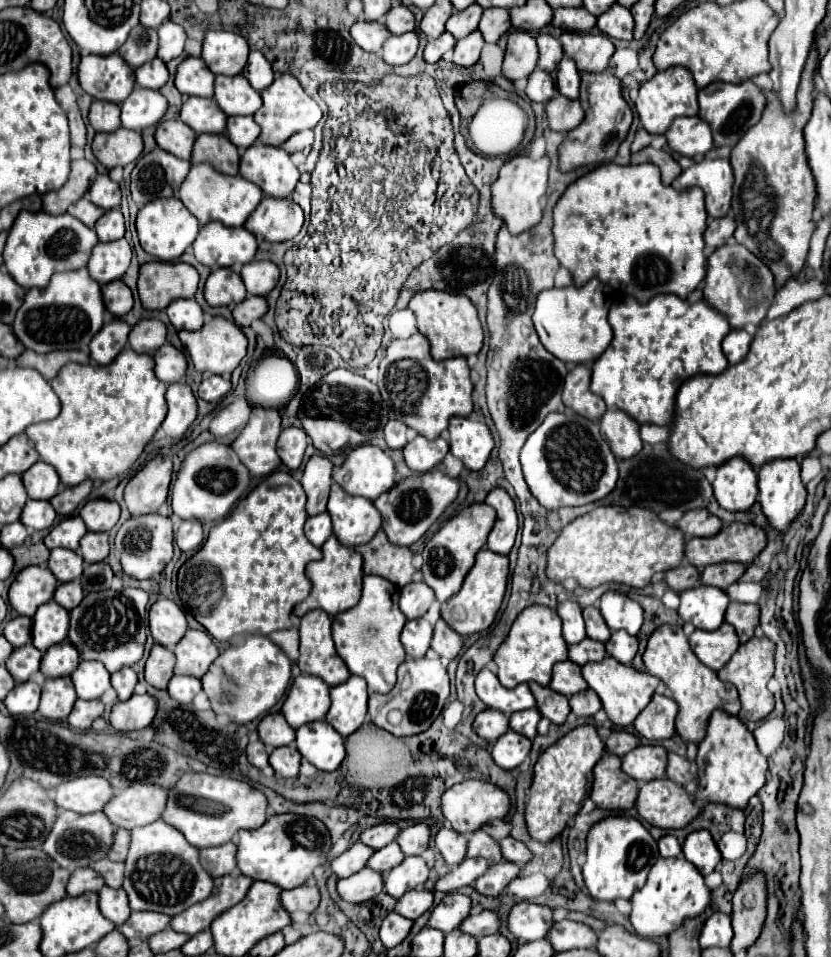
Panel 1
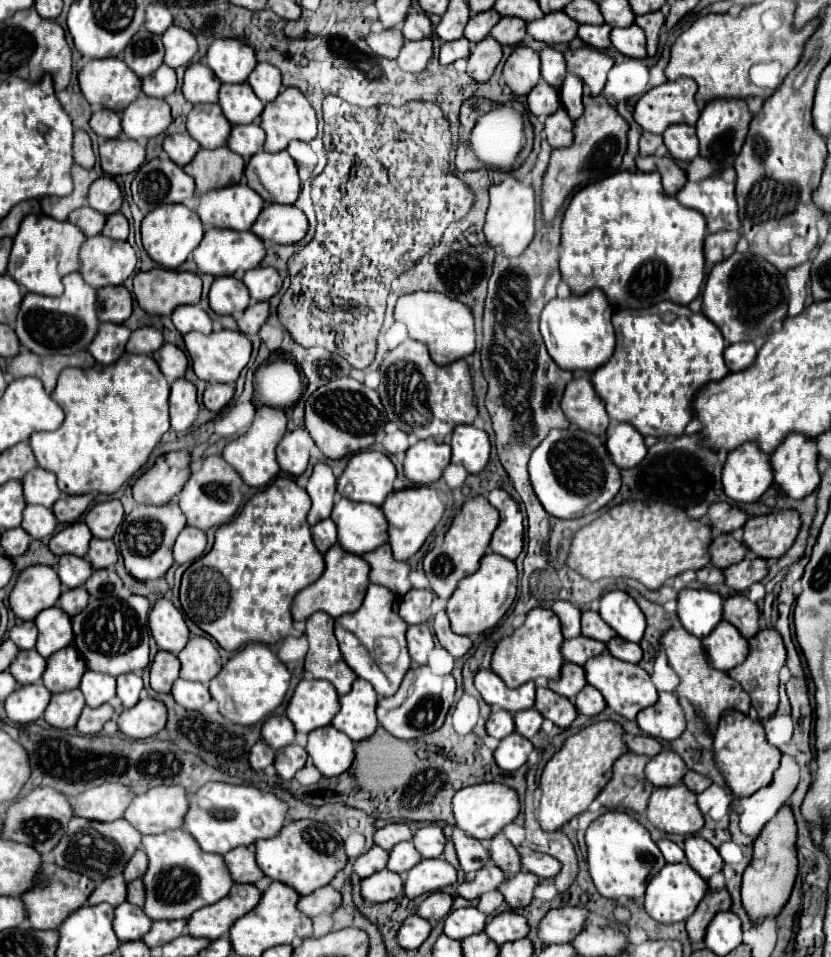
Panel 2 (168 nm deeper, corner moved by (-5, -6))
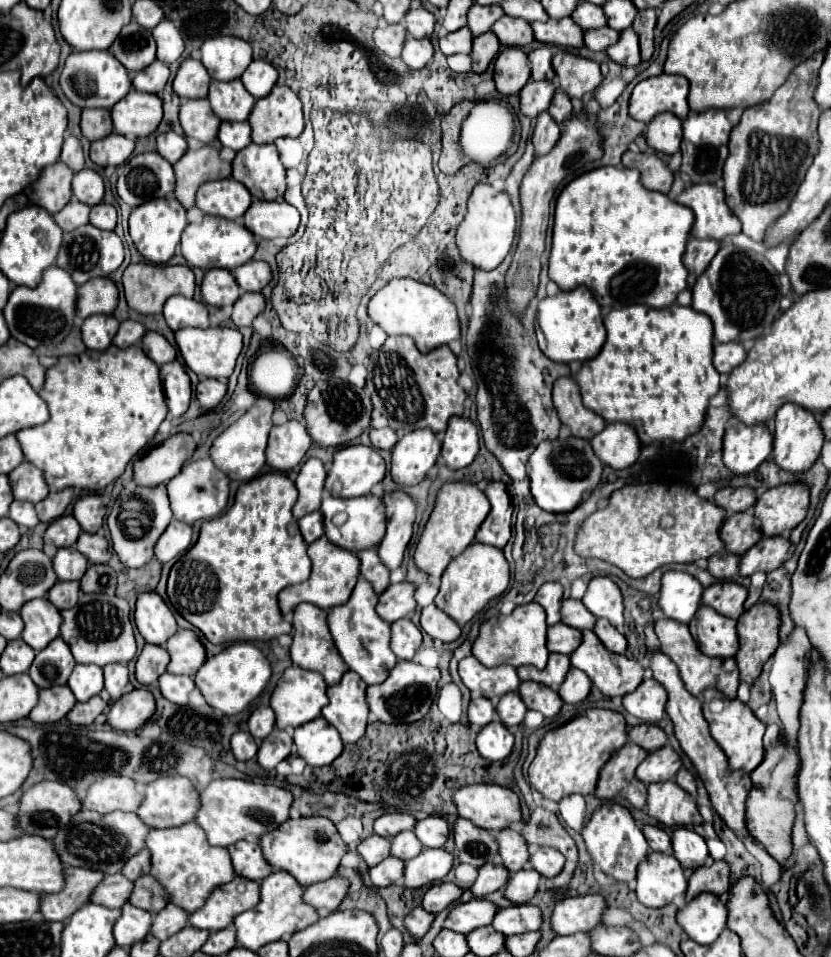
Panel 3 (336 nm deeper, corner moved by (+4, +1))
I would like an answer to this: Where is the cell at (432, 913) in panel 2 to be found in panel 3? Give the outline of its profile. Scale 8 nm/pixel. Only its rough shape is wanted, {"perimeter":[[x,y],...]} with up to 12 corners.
{"perimeter":[[451,882],[433,884],[421,900],[431,914],[445,910],[463,890]]}

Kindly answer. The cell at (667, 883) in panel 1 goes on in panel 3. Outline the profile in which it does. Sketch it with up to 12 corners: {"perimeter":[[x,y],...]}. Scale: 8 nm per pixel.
{"perimeter":[[651,852],[637,868],[637,898],[663,908],[685,894],[675,856]]}

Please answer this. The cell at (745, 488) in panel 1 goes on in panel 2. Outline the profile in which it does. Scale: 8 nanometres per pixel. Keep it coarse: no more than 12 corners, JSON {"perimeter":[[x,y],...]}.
{"perimeter":[[744,443],[728,453],[724,493],[752,503],[772,485],[770,455]]}

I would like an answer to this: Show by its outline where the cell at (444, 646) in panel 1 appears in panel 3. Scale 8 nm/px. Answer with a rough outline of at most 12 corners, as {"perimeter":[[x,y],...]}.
{"perimeter":[[435,604],[421,612],[421,628],[441,642],[453,642],[461,628]]}

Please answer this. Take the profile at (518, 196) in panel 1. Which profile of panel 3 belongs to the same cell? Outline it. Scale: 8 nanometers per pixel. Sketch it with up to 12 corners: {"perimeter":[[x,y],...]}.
{"perimeter":[[477,184],[457,228],[461,258],[493,270],[517,216],[507,192]]}

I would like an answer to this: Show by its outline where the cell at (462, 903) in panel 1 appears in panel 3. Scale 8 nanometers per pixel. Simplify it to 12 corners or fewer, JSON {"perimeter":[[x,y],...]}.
{"perimeter":[[483,898],[457,904],[443,928],[467,934],[491,924],[497,906]]}

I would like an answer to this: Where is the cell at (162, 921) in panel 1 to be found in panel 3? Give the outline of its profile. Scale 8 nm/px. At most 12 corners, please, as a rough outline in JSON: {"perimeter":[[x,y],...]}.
{"perimeter":[[167,904],[153,916],[151,934],[167,940],[187,926],[187,912]]}

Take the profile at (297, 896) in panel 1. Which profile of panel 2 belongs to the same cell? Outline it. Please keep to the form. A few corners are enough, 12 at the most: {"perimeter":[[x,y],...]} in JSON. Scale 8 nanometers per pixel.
{"perimeter":[[326,885],[302,897],[298,909],[308,917],[334,913],[340,891]]}

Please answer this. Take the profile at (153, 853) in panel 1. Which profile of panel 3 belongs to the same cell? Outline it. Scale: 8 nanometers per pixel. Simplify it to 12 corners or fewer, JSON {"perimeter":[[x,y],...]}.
{"perimeter":[[195,822],[151,830],[151,876],[189,914],[233,878]]}

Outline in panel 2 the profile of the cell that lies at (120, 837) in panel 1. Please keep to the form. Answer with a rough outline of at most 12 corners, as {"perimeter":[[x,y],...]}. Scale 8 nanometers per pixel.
{"perimeter":[[142,849],[124,869],[126,881],[142,879],[148,857]]}

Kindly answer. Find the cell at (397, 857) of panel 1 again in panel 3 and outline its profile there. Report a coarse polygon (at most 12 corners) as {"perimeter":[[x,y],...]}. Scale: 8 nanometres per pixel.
{"perimeter":[[409,830],[391,838],[391,856],[409,860],[423,850]]}

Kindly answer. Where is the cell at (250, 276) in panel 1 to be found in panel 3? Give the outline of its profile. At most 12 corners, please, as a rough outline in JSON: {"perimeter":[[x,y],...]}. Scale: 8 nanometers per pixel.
{"perimeter":[[249,260],[235,268],[243,292],[261,292],[271,280],[267,262]]}

